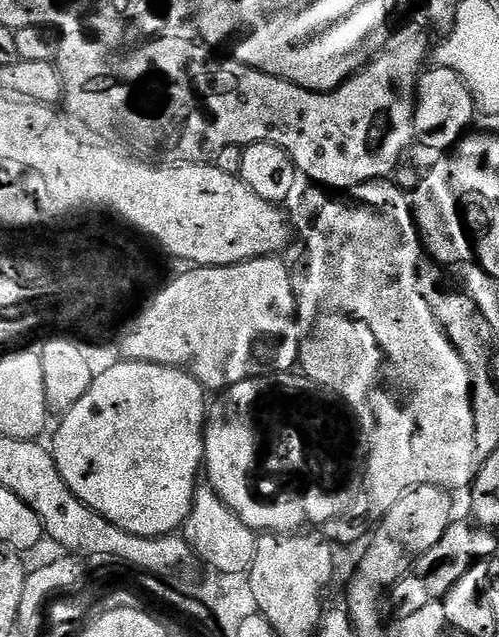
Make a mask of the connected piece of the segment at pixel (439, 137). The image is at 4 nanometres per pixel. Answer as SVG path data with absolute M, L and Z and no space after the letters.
M436 66L426 67L417 83L417 105L415 106L415 134L416 143L425 148L434 148L434 153L441 154L452 149L453 145L470 131L475 109L471 90L455 74L455 70L438 68Z

